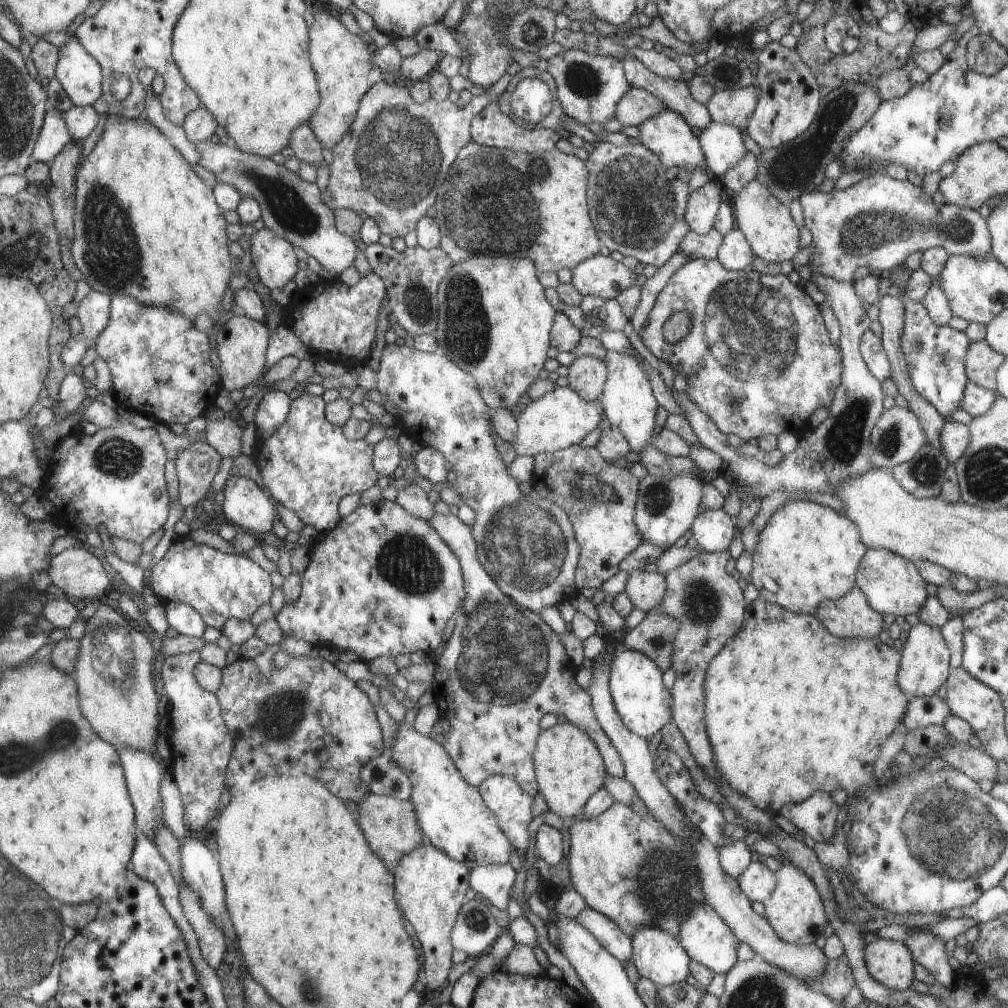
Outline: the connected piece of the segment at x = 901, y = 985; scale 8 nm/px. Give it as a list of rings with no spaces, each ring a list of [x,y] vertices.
[[[878,937],[864,946],[865,970],[881,986],[903,992],[913,980],[913,960],[903,942]]]

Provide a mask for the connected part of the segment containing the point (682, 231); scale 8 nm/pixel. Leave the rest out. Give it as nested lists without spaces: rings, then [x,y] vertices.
[[[602,142],[597,143],[595,149],[588,154],[586,164],[586,170],[589,172],[586,185],[586,204],[590,208],[591,223],[594,224],[594,230],[598,232],[600,245],[607,248],[610,252],[617,251],[623,257],[630,256],[635,258],[637,262],[644,265],[650,264],[655,268],[663,266],[663,262],[667,262],[667,258],[672,256],[678,247],[681,245],[681,238],[686,237],[686,234],[690,232],[690,226],[686,220],[687,202],[691,195],[691,174],[687,173],[684,168],[678,168],[677,166],[663,167],[662,163],[658,159],[658,156],[647,150],[646,147],[641,146],[639,142],[637,144],[629,144],[628,146],[614,146],[613,144]]]

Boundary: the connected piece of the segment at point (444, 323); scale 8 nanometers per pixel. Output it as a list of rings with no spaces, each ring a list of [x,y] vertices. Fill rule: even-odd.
[[[471,254],[462,262],[453,263],[437,288],[438,318],[432,333],[437,351],[474,376],[478,391],[491,411],[497,408],[515,410],[547,358],[549,330],[556,311],[543,296],[536,269],[529,258]]]

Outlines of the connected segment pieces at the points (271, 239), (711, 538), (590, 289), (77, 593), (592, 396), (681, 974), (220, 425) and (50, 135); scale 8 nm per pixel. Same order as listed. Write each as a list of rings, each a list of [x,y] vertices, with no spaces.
[[[266,227],[255,230],[250,237],[248,252],[259,282],[271,291],[272,288],[281,288],[293,280],[297,272],[297,256],[293,246]]]
[[[722,509],[701,510],[689,533],[703,553],[723,552],[729,550],[736,520],[735,515],[730,516]]]
[[[594,255],[572,269],[571,285],[583,297],[586,295],[615,299],[625,288],[634,286],[636,275],[610,256]]]
[[[69,548],[52,558],[48,574],[52,583],[66,598],[74,602],[93,602],[97,596],[104,594],[109,584],[112,584],[111,577],[101,561],[89,548]]]
[[[579,356],[568,367],[567,382],[579,398],[599,403],[606,384],[606,364],[593,356]]]
[[[639,926],[631,934],[631,961],[639,976],[649,979],[656,985],[685,982],[689,973],[689,956],[678,941],[657,926]]]
[[[236,409],[225,412],[222,419],[205,422],[205,443],[221,457],[235,459],[240,454],[242,428],[235,422]]]
[[[49,107],[42,133],[39,134],[39,141],[33,150],[33,160],[52,163],[63,152],[63,148],[70,144],[71,139],[72,134],[67,128],[63,112]]]

